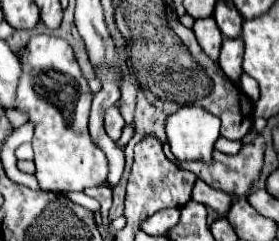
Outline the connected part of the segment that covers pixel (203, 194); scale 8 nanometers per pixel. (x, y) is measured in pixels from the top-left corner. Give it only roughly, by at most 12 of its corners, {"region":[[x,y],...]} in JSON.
{"region":[[195,181],[193,199],[227,215],[229,193]]}

